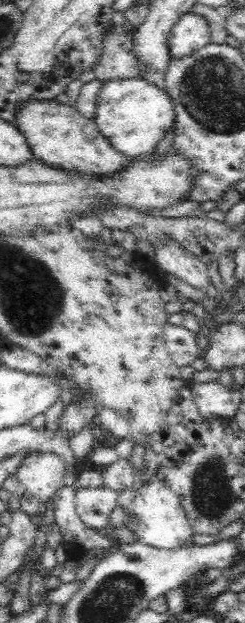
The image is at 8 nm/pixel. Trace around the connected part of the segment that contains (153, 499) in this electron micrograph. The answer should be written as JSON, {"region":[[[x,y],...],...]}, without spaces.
{"region":[[[149,476],[144,483],[141,483],[135,490],[133,499],[124,508],[124,512],[123,524],[140,539],[140,543],[161,549],[195,546],[191,541],[193,529],[182,509],[179,495],[159,479]]]}

